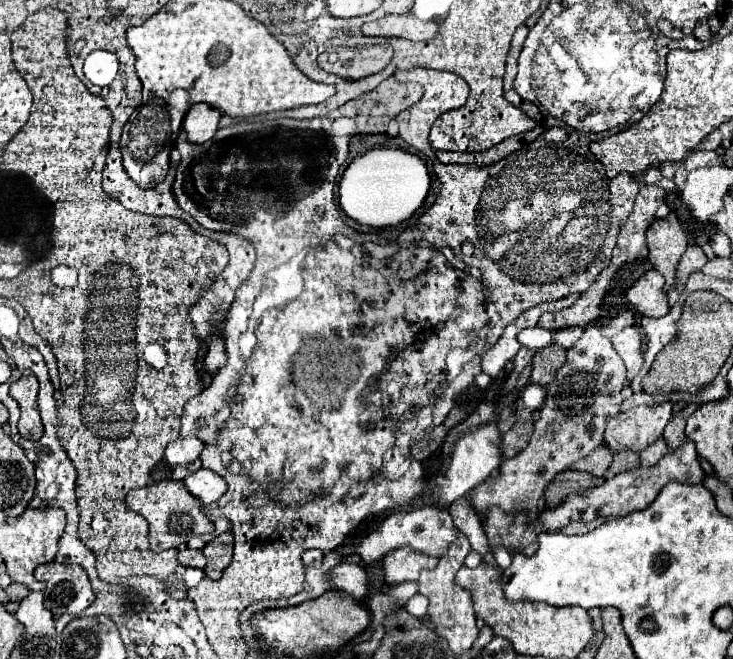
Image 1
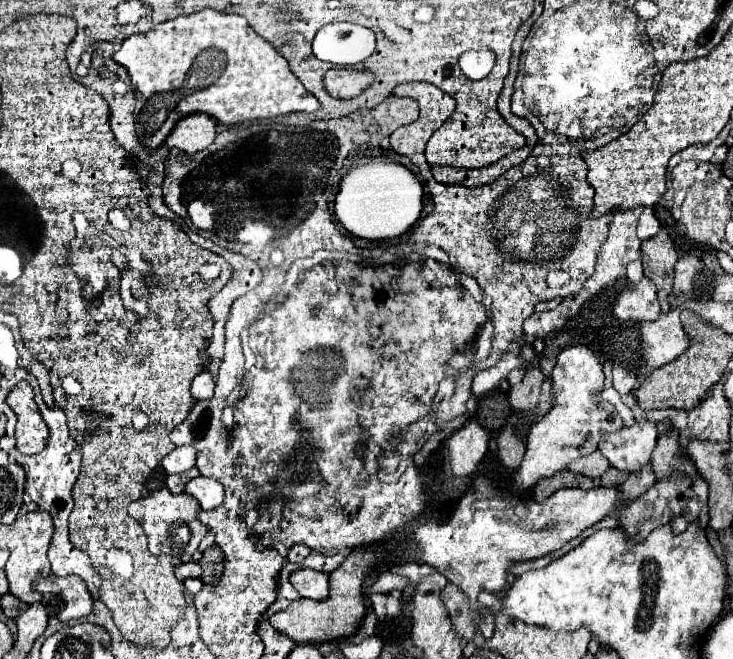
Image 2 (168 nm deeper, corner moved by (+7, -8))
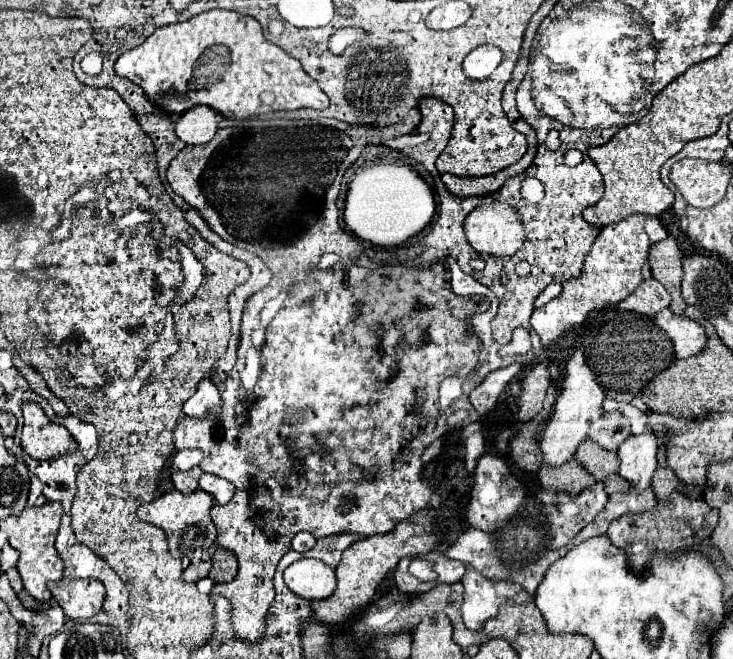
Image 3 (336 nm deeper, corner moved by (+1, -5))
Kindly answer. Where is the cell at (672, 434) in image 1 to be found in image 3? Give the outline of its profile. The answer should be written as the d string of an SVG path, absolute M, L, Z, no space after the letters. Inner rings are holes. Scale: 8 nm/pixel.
M657 467L653 475L653 491L657 499L665 501L679 487L681 487L681 481L675 477L675 473L669 467Z

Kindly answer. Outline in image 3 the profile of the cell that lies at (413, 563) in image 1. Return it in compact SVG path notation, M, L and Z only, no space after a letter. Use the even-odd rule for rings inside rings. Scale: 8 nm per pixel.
M299 559L285 571L285 585L305 601L325 599L336 589L335 571L317 559Z

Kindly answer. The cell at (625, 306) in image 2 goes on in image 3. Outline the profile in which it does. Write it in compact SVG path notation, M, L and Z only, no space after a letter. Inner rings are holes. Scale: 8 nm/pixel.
M651 277L651 279L645 279L617 307L625 309L625 311L635 311L635 313L641 313L641 315L657 315L659 311L669 307L669 301L671 301L671 297L669 297L667 289Z

